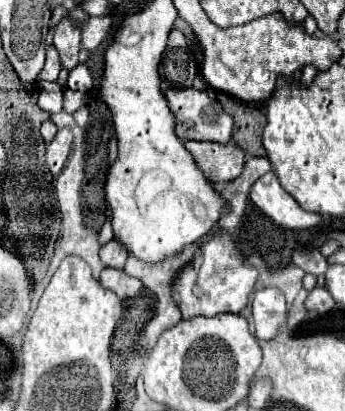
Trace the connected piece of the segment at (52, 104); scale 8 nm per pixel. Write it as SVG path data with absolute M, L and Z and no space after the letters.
M39 80L39 106L49 114L63 109L63 90L57 82Z

